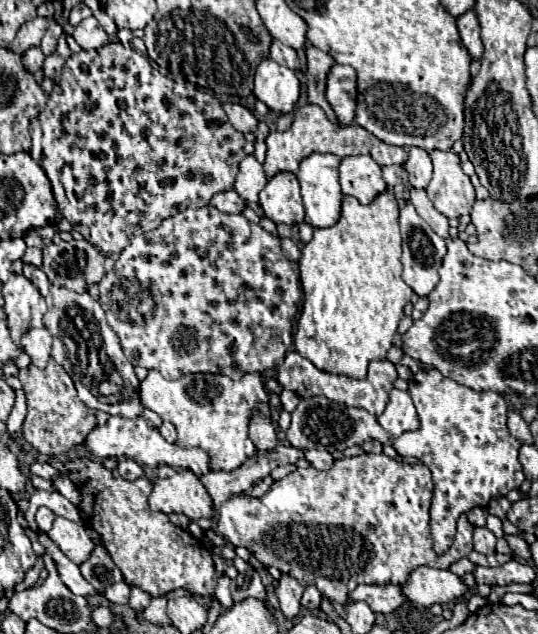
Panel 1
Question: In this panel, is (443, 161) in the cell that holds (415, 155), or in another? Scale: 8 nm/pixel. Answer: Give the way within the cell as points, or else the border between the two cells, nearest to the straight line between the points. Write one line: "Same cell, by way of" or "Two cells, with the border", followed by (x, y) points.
Two cells, with the border (425, 190), (428, 187), (428, 184), (430, 184), (430, 180), (432, 180), (434, 172), (432, 160), (430, 160), (430, 154), (428, 154), (429, 151)

